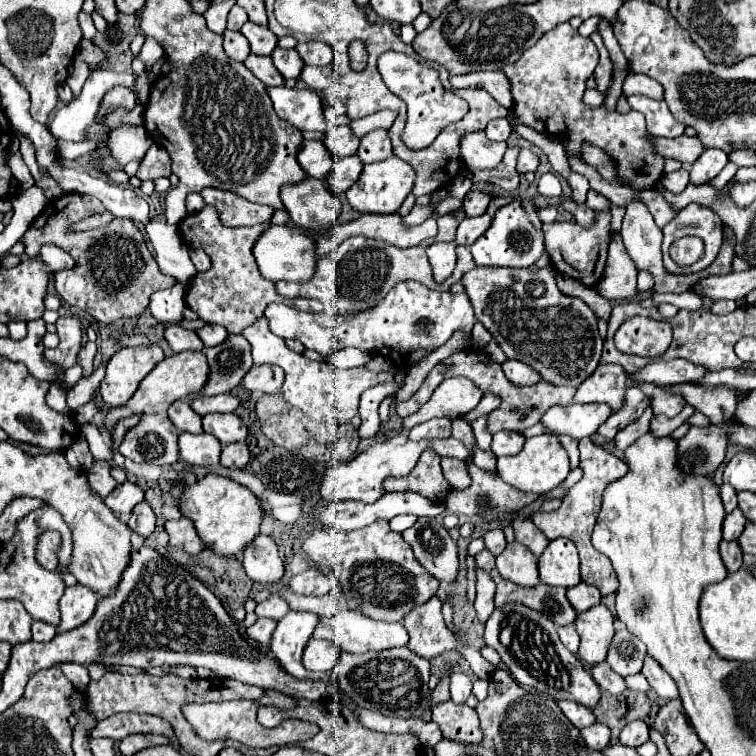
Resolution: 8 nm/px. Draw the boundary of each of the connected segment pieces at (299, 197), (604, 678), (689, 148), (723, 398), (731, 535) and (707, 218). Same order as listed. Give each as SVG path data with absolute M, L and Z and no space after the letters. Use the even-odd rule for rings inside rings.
M313 177L283 187L281 201L291 221L303 231L323 231L331 227L341 213L341 201Z
M605 661L593 665L593 667L591 667L591 675L593 675L595 683L597 683L603 691L607 691L607 693L611 693L611 695L621 695L621 693L627 689L623 677L617 675L617 673L613 673L613 671L609 671L609 665L607 665Z
M649 135L649 139L653 139L653 149L657 151L657 155L665 157L665 159L675 159L681 163L693 163L701 153L703 153L703 145L697 137L675 137L675 139L667 139L667 137L655 137Z
M681 383L673 385L675 393L683 393L687 403L695 407L695 411L703 413L711 423L723 423L729 419L737 407L737 403L743 397L737 397L733 391L727 391L725 387L721 389L705 389L697 387L693 383Z
M733 509L731 513L727 513L725 521L723 521L723 539L725 541L733 541L733 539L739 539L739 535L743 533L745 529L745 515L741 513L741 509Z
M689 205L683 211L679 211L675 215L673 221L669 221L663 227L663 261L665 261L665 269L673 275L689 275L689 273L697 273L703 271L705 267L709 267L721 247L721 239L723 239L723 223L719 219L719 215L703 205ZM687 235L695 235L705 243L705 253L703 257L689 265L689 267L679 267L677 263L673 263L673 259L669 257L669 247L675 239L679 237L687 237Z

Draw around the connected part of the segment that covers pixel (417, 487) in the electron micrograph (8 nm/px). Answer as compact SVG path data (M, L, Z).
M423 451L417 467L401 479L387 479L385 489L389 491L413 491L419 495L427 495L435 503L441 503L449 493L449 483L441 473L441 457L435 451Z

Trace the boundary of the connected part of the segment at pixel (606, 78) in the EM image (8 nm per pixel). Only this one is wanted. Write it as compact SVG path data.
M593 33L591 39L593 39L593 43L597 45L597 49L599 49L599 53L601 53L599 65L597 65L597 69L595 69L597 89L605 93L605 91L609 89L609 85L611 85L611 67L613 67L613 63L611 63L611 59L609 59L609 53L607 53L607 49L605 49L605 45L603 45L601 35L599 35L599 33Z

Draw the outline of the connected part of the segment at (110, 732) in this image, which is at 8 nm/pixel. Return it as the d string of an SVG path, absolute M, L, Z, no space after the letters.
M115 713L105 721L99 721L91 731L93 737L111 737L121 741L133 733L157 733L171 739L171 745L179 749L179 743L173 735L173 729L167 721L155 715L139 715L139 713Z

